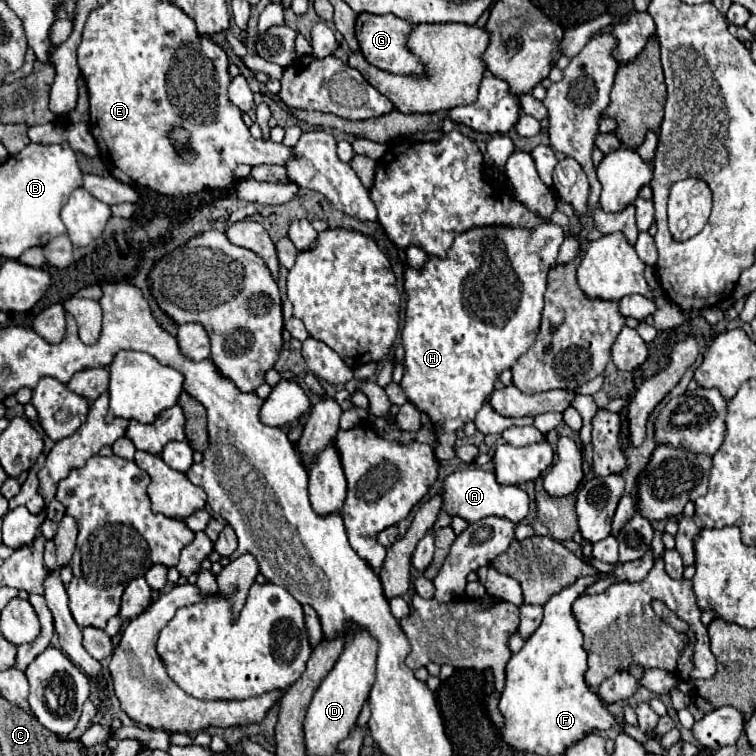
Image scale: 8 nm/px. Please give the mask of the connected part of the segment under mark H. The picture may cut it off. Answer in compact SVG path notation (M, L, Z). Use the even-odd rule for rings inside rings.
M540 223L534 229L526 227L506 227L506 225L492 225L492 227L472 227L464 233L458 233L452 247L448 249L446 257L428 257L426 265L422 269L404 269L404 291L406 291L406 317L404 317L404 329L402 329L402 347L404 347L404 377L400 381L400 387L404 389L408 401L422 413L428 415L436 429L436 459L438 461L448 461L456 457L454 443L456 443L456 431L464 429L468 421L474 421L476 413L480 407L490 399L494 391L494 383L498 381L500 373L506 369L512 369L512 365L518 361L520 355L524 355L536 341L538 329L540 329L540 317L542 317L542 307L544 307L544 291L546 291L546 277L548 269L556 263L558 249L564 241L564 233L558 225L554 223Z

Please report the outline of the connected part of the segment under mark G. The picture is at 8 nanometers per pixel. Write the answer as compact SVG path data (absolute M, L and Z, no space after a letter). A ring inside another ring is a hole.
M362 13L360 15L360 37L358 37L360 51L372 65L376 65L384 71L400 73L400 75L420 75L420 71L424 71L424 67L416 59L416 55L412 55L412 51L408 51L408 47L406 47L408 31L412 31L412 25L394 15Z

